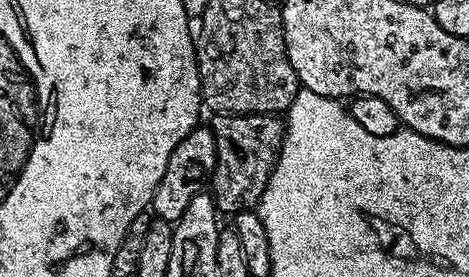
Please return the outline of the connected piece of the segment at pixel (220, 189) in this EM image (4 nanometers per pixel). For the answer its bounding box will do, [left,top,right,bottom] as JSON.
[210,114,285,214]

